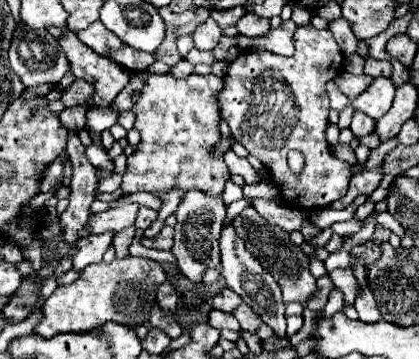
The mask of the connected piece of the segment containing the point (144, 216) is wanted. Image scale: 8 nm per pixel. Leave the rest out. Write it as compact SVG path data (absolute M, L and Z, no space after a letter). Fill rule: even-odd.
M140 207L140 213L138 213L138 221L136 221L136 227L138 229L148 229L152 223L154 223L154 219L158 217L158 213L154 211L154 209L148 209L148 207Z

